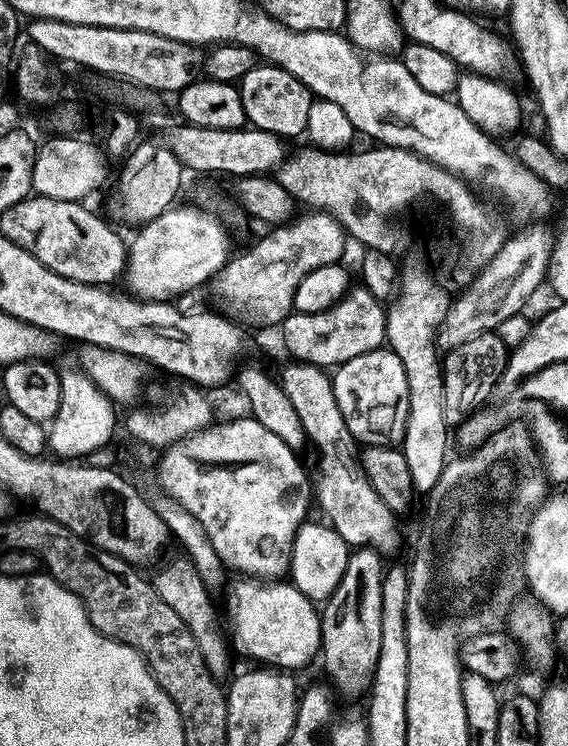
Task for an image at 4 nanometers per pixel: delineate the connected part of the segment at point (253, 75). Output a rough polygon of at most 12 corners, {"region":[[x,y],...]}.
{"region":[[282,67],[238,81],[244,119],[273,138],[308,131],[314,96]]}

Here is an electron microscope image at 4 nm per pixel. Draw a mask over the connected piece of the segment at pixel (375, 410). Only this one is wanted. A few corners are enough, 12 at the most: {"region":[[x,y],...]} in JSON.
{"region":[[401,359],[339,365],[337,406],[356,441],[399,447],[409,420]]}

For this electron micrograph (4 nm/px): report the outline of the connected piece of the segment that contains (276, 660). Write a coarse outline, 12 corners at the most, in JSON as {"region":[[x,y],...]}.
{"region":[[288,582],[244,588],[249,654],[304,668],[322,648],[313,601]]}

